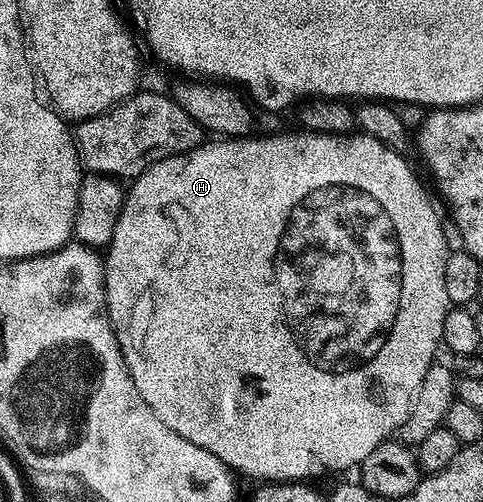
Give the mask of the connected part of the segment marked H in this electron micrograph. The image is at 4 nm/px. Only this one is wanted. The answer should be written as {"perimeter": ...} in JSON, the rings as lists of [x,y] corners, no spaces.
{"perimeter":[[[302,133],[303,135],[265,135],[262,137],[215,137],[205,141],[197,149],[186,151],[180,155],[169,157],[165,161],[157,161],[145,173],[141,173],[126,188],[123,196],[123,208],[117,217],[117,229],[113,233],[109,250],[105,255],[105,285],[107,286],[107,315],[111,318],[111,327],[119,342],[121,353],[125,357],[125,365],[129,369],[129,377],[133,377],[133,385],[137,385],[137,393],[145,397],[145,405],[173,429],[185,441],[193,441],[193,445],[201,445],[201,449],[209,449],[213,457],[217,457],[240,476],[248,475],[254,481],[269,483],[298,483],[300,481],[316,481],[322,475],[331,475],[334,471],[347,471],[350,467],[358,468],[377,449],[377,445],[388,442],[391,435],[400,430],[403,422],[409,417],[413,401],[421,389],[421,381],[425,381],[425,373],[429,373],[431,364],[436,362],[435,355],[441,351],[445,317],[452,306],[449,293],[445,293],[445,261],[449,254],[447,239],[443,236],[443,223],[431,204],[425,188],[419,184],[415,171],[406,163],[404,156],[387,147],[371,135],[356,133],[354,135],[320,135],[318,133]]]}

